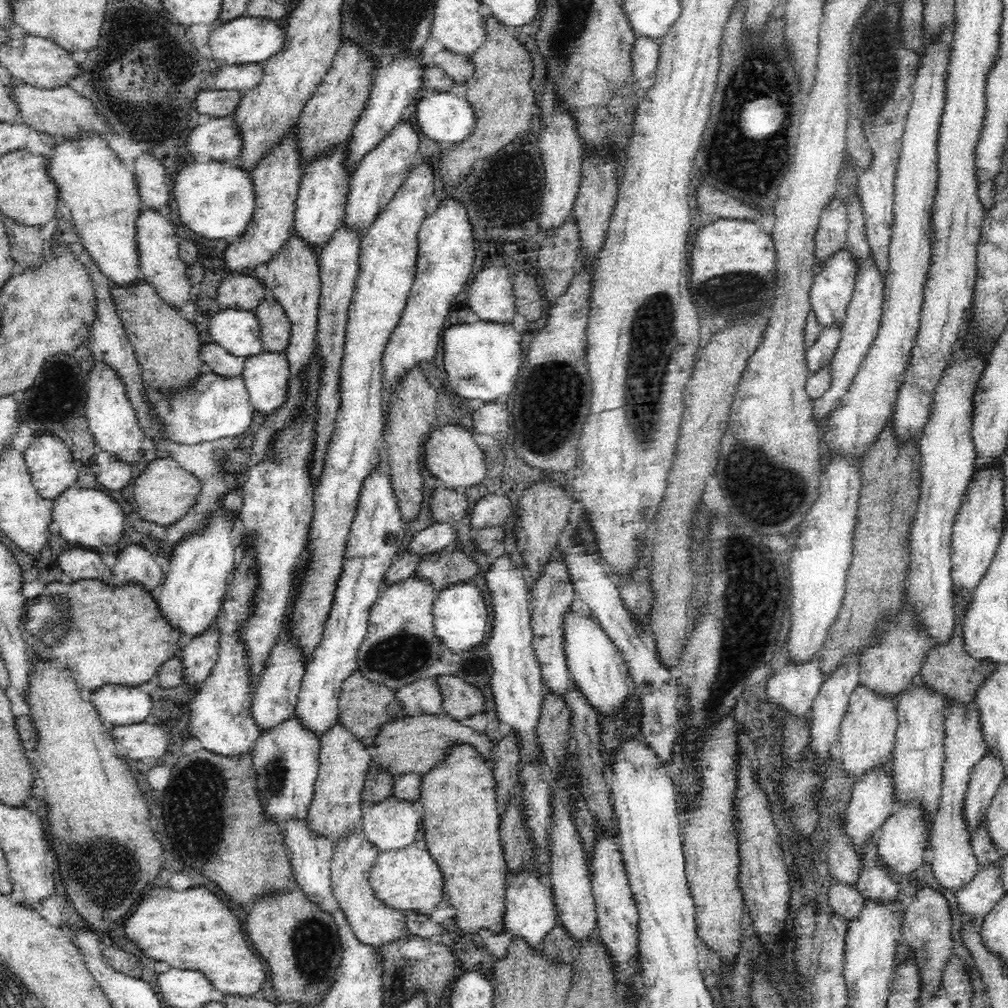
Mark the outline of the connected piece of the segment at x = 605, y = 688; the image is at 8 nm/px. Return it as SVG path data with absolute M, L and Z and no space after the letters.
M570 609L565 614L565 633L564 633L566 662L569 668L571 680L575 680L577 687L588 698L588 702L599 711L599 714L604 712L612 712L616 706L622 704L622 700L628 694L628 688L633 684L627 664L625 663L623 652L610 640L610 637L604 632L600 623L594 617L591 609Z

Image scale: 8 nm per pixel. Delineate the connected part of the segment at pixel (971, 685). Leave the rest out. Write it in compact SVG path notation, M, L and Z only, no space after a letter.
M960 590L952 592L952 610L954 611L954 630L944 642L933 642L926 652L926 658L922 663L918 674L919 680L934 690L939 690L947 698L953 698L961 704L974 702L976 691L984 678L996 668L996 663L987 658L975 658L966 650L963 633L963 620L967 613L970 600L961 596Z

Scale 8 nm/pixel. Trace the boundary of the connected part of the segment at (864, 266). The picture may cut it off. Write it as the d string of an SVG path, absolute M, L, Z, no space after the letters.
M869 250L868 257L859 266L853 296L847 307L847 314L842 325L842 340L840 340L840 345L831 359L831 387L822 398L814 399L815 418L820 424L839 405L844 394L848 393L848 389L856 373L860 370L869 348L876 340L884 311L884 288L885 276L880 273L878 261L874 259L874 255Z

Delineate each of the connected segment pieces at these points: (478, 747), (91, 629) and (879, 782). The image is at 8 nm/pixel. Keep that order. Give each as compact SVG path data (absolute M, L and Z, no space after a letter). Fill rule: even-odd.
M420 714L384 724L371 750L373 764L384 764L392 775L398 777L407 773L426 775L446 760L446 756L454 746L472 746L483 759L493 764L496 750L494 743L495 741L490 740L490 736L487 736L484 730L461 724L460 720L447 714L442 718L438 718L436 714Z
M92 579L73 581L70 584L52 582L45 586L40 596L26 599L21 629L26 650L34 658L62 666L79 688L94 692L105 684L138 687L156 675L160 678L159 685L164 688L174 688L184 683L184 667L181 659L176 656L180 650L178 640L181 632L168 625L152 592L140 588L140 585L130 583L128 586L112 588L110 584Z
M892 764L877 765L867 774L861 775L852 786L850 804L846 810L846 830L854 839L855 846L860 847L872 834L878 833L884 822L893 814L898 802L892 779Z

